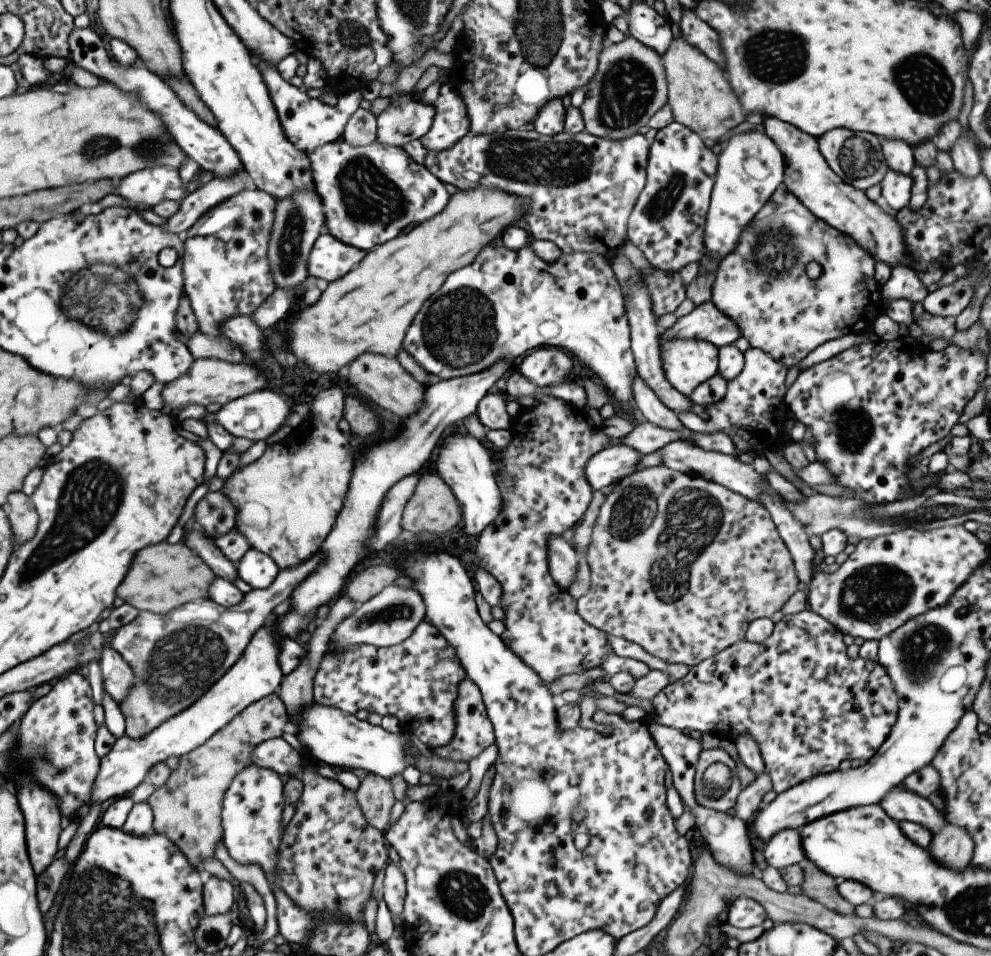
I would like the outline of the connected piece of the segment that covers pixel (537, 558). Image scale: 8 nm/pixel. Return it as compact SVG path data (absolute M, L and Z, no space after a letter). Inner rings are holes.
M536 395L534 399L534 405L521 407L520 413L511 417L512 438L506 448L495 455L495 479L503 500L500 514L479 534L477 543L468 548L468 553L460 560L463 564L470 563L473 572L482 565L498 580L502 587L499 606L505 614L501 639L524 664L538 673L543 683L550 685L565 674L582 674L601 666L614 653L608 634L588 624L578 614L577 600L552 578L547 549L551 537L560 537L581 521L594 492L585 473L587 460L614 443L604 434L602 426L593 427L587 421L582 409L575 409L552 395Z

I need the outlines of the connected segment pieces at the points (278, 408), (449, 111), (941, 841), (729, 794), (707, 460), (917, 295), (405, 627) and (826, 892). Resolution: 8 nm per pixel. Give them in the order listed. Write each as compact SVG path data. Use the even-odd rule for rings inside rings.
M266 388L226 403L212 416L235 437L249 438L252 442L266 441L276 430L282 428L285 420L288 420L288 415L292 412L294 404L296 404L296 401L293 401L292 397L274 389Z
M443 83L435 105L435 117L430 130L419 138L428 151L446 150L470 132L467 108L452 84Z
M946 822L934 832L928 849L940 864L962 872L971 864L975 842L966 829Z
M720 747L702 749L694 779L698 804L726 813L734 808L741 790L736 762L732 757Z
M684 439L672 441L665 447L662 447L663 464L668 468L683 473L690 473L701 476L709 481L714 481L719 485L729 488L735 493L741 494L750 500L756 501L761 493L769 490L769 483L763 478L764 476L758 473L750 464L746 464L738 457L733 457L729 454L722 454L714 451L707 451L700 448L694 443L689 443Z
M899 264L891 269L890 278L882 285L881 293L883 298L904 299L918 304L929 292L914 269Z
M388 585L380 594L357 606L356 610L347 616L331 634L330 648L342 649L354 645L372 645L389 647L404 642L416 626L425 620L426 607L420 593L414 589L404 589Z
M808 858L801 860L803 870L803 881L801 888L803 894L812 900L818 901L826 908L843 915L856 915L855 906L847 901L837 889L839 880L822 872L814 862Z

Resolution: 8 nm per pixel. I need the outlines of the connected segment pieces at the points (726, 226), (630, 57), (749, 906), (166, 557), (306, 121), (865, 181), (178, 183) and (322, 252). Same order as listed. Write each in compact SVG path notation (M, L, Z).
M743 128L738 130L736 135L731 136L730 139L726 141L723 146L723 149L718 157L718 166L717 173L715 176L714 186L711 192L711 201L709 204L709 211L707 214L706 224L705 224L705 235L704 235L704 244L705 244L705 255L716 259L718 262L722 260L724 255L728 255L729 252L734 250L734 247L737 247L737 242L741 238L742 231L750 224L750 221L757 215L757 212L768 202L770 196L773 195L773 192L778 188L785 179L785 170L786 163L784 157L782 156L782 151L777 147L777 144L770 138L765 132L759 132L758 130L748 129L745 131Z
M636 38L606 43L598 57L597 71L584 87L586 94L580 108L585 131L600 138L624 140L638 133L658 112L667 99L667 78L661 56Z
M738 897L728 904L723 920L733 927L749 929L760 926L766 918L767 912L759 902L748 897Z
M162 541L136 554L124 580L118 585L117 596L139 611L163 615L184 603L208 599L211 582L216 577L214 571L184 542L170 544Z
M252 55L252 58L256 66L261 70L264 82L267 84L270 98L273 100L286 138L296 148L309 153L323 144L342 138L348 119L360 107L362 100L361 91L340 94L336 106L330 106L320 99L308 97L304 90L295 87L289 81L285 81L276 67L265 63L255 55Z
M837 128L825 132L817 138L820 152L829 162L830 168L850 186L865 191L870 186L878 184L888 172L885 156L883 155L882 141L884 137L874 133L859 133L850 129Z
M167 167L144 168L116 181L114 194L132 204L144 204L152 209L160 201L183 200L185 184L178 171Z
M327 233L316 239L307 259L307 271L312 278L334 282L346 276L367 254Z

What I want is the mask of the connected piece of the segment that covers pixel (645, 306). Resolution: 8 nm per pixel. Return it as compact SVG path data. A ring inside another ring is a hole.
M634 271L631 272L629 283L631 284L630 302L628 302L628 307L625 307L625 311L629 327L631 328L631 349L635 358L637 374L644 379L644 382L646 382L648 386L651 386L656 396L658 396L670 410L673 410L676 414L690 411L691 400L681 392L678 392L678 390L666 380L660 356L660 329L658 328L657 318L652 312L651 298L647 287L642 282L642 279L639 280L639 275Z

